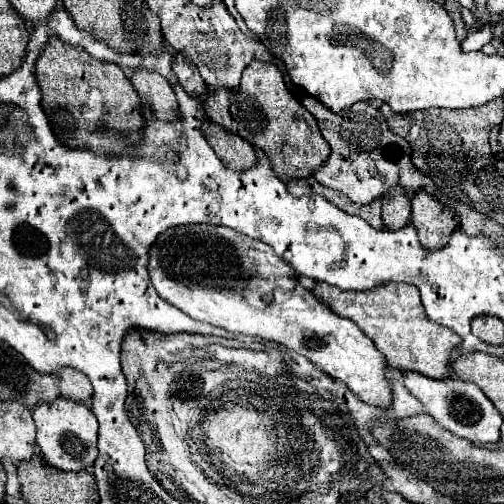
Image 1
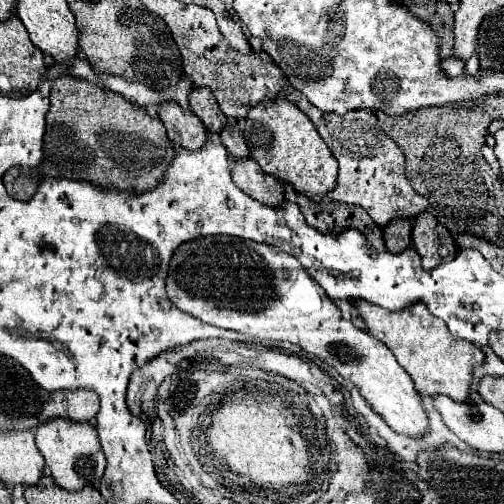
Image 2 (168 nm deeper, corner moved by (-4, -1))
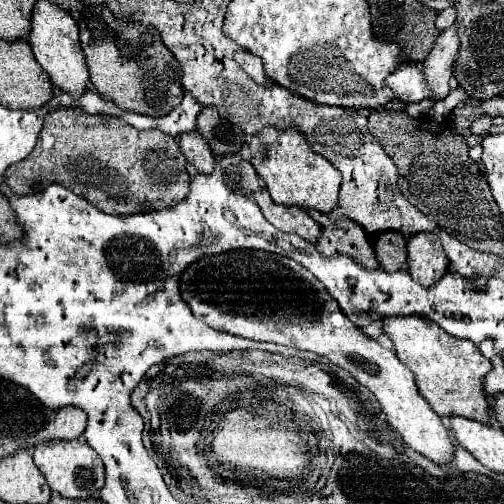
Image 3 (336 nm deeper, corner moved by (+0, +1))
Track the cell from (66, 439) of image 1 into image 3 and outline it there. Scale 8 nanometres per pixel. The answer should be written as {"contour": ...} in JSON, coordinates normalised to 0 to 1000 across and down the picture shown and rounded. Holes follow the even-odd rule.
{"contour":[[[165,869],[77,877],[65,889],[65,913],[93,948],[97,968],[129,988],[177,988],[204,968],[204,917]]]}

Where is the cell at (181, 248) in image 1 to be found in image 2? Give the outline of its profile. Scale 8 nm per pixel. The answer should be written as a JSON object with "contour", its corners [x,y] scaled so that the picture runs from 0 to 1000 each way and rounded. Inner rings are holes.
{"contour":[[[411,468],[355,488],[331,548],[331,587],[363,619],[399,639],[526,675],[597,687],[696,754],[748,821],[792,861],[831,869],[851,853],[851,829],[815,746],[788,722],[780,698],[744,667],[716,659],[677,627],[645,575],[581,516],[581,508],[498,476]]]}

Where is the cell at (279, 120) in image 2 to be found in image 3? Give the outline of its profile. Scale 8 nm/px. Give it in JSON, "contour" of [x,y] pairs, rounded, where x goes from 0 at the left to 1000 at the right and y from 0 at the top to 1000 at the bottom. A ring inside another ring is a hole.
{"contour":[[[526,250],[514,266],[498,270],[494,282],[498,325],[510,337],[514,353],[526,361],[538,393],[554,405],[597,409],[633,421],[653,421],[669,409],[669,385],[677,369],[677,341],[665,337],[637,306],[621,302],[605,266],[585,250],[550,254]]]}

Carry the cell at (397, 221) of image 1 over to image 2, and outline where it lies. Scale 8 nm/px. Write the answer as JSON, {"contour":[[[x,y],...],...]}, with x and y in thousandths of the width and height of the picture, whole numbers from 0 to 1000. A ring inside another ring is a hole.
{"contour":[[[784,437],[772,440],[760,452],[764,488],[780,504],[792,504],[792,496],[804,496],[815,484],[815,437]]]}

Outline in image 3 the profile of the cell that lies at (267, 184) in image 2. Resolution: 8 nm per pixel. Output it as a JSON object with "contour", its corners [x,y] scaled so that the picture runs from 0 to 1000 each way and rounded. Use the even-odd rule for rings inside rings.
{"contour":[[[518,373],[514,381],[502,381],[502,397],[510,401],[522,429],[542,448],[550,448],[562,460],[593,464],[605,476],[613,476],[617,484],[625,484],[625,476],[633,468],[633,444],[601,413],[581,413],[581,409],[562,409],[562,405],[542,401],[530,373]]]}

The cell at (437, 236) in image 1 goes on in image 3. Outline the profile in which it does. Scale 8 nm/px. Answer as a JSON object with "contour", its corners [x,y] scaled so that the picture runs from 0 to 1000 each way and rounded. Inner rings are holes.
{"contour":[[[827,460],[808,480],[808,536],[819,556],[839,567],[863,563],[887,536],[891,516],[875,472],[859,460]]]}

